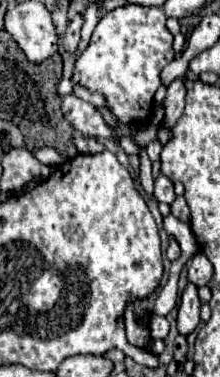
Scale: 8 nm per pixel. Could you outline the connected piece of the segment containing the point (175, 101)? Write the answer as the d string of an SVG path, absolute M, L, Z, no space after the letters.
M185 75L183 77L177 77L175 81L169 83L167 87L167 97L165 97L165 119L163 119L163 125L165 127L173 127L175 121L181 117L183 113L183 107L185 107Z

